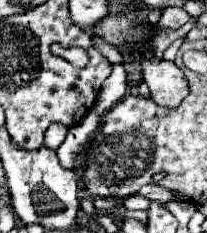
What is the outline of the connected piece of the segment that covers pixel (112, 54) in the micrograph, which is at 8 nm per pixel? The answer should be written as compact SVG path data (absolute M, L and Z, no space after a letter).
M93 37L93 43L95 43L95 47L111 61L111 63L125 63L125 59L123 59L123 55L117 51L117 49L113 49L111 45L103 45L101 41L99 41L99 37Z

